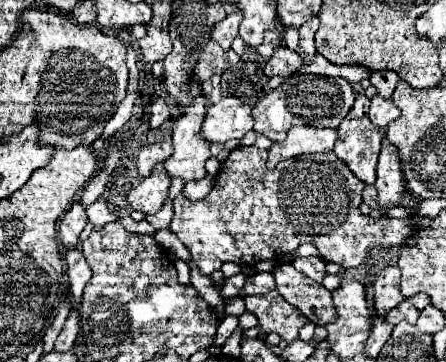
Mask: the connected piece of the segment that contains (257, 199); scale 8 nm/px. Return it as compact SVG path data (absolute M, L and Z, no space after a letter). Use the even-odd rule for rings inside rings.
M236 147L222 165L218 181L210 195L202 201L188 201L184 195L174 199L174 219L170 231L186 245L194 265L202 275L212 275L226 261L242 267L254 267L264 259L280 259L292 253L302 243L312 243L326 261L342 267L358 267L366 255L376 247L402 245L404 239L418 229L412 219L368 219L360 213L364 183L342 163L334 153L302 155L276 165L274 171L266 169L266 151L258 147Z

